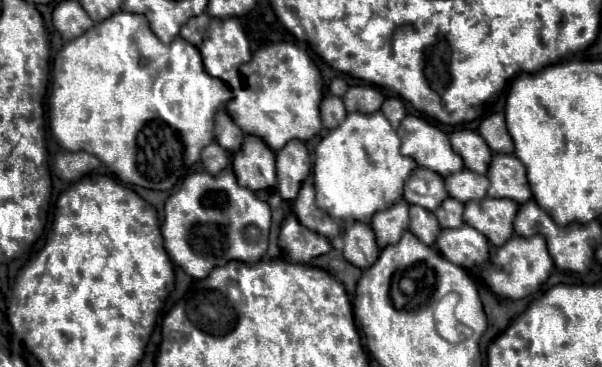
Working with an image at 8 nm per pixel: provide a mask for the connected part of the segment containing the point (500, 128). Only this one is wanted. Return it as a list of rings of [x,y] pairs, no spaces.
[[[492,114],[482,120],[478,132],[484,136],[488,146],[498,152],[498,154],[514,154],[514,144],[512,136],[508,136],[506,124],[504,124],[504,114]]]

